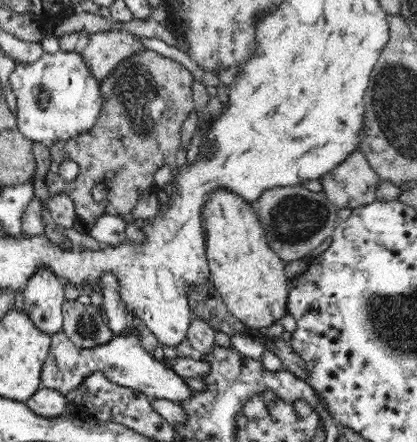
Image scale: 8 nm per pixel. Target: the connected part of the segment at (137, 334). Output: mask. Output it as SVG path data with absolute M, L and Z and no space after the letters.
M131 316L129 328L120 336L113 336L107 343L89 349L78 349L66 337L63 330L51 334L50 355L44 363L42 370L42 388L50 388L67 396L75 388L78 388L90 375L102 371L102 374L110 382L138 390L144 393L150 400L162 399L178 403L192 399L196 391L187 385L186 378L178 375L165 360L158 361L152 352L144 348L144 335L150 331L145 322L139 317Z

